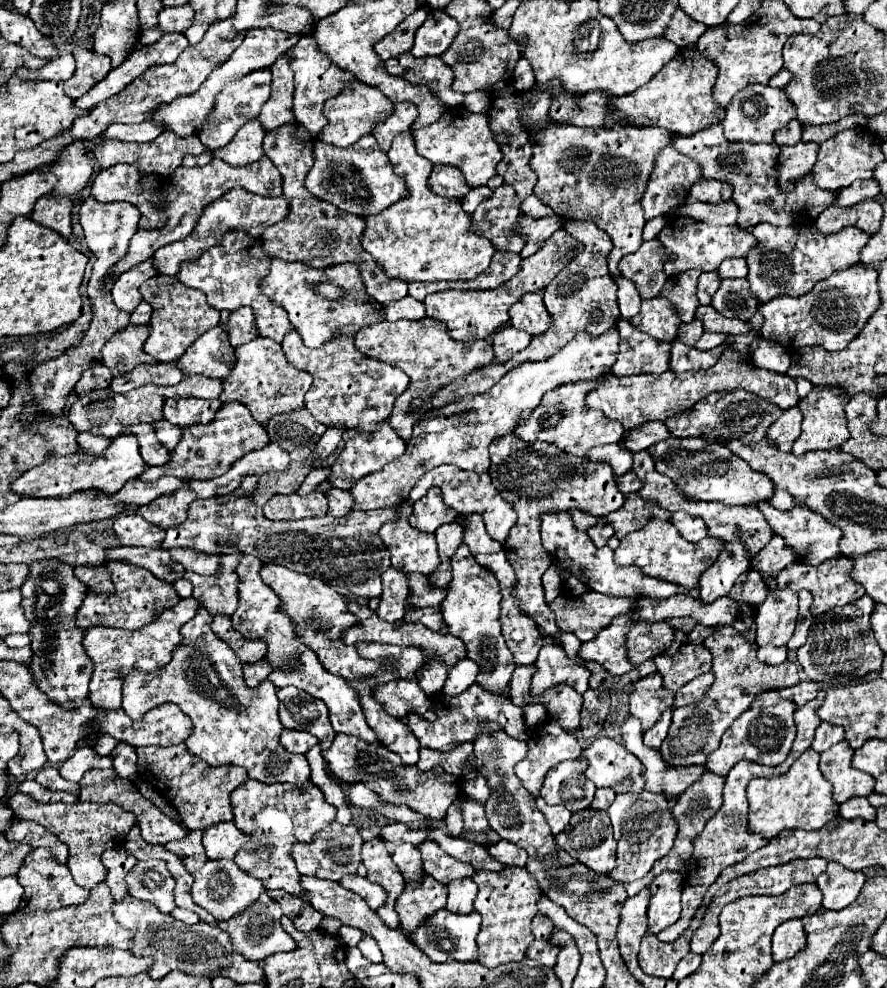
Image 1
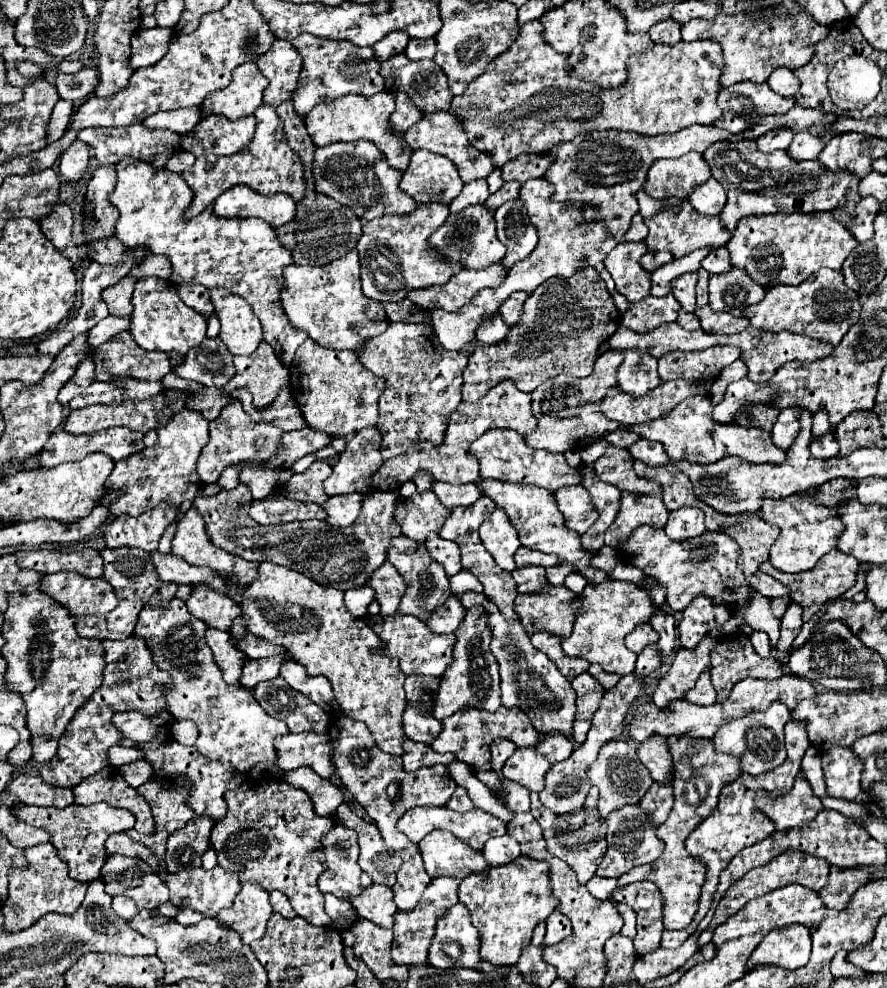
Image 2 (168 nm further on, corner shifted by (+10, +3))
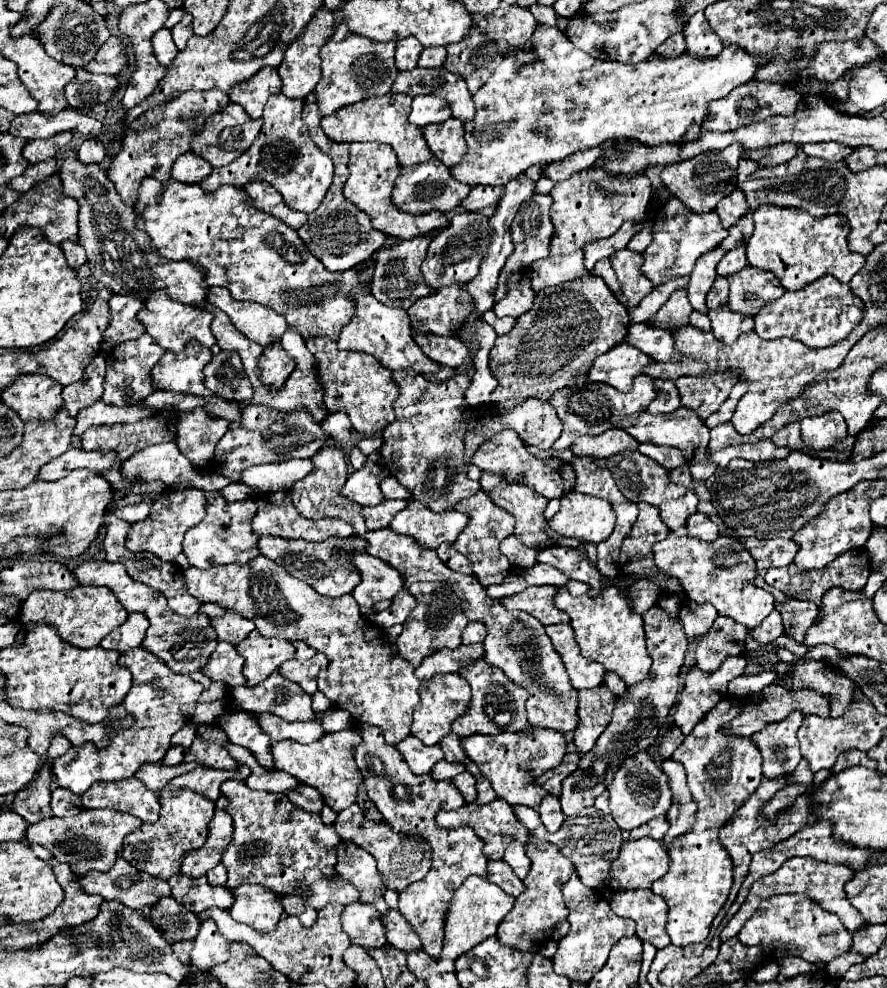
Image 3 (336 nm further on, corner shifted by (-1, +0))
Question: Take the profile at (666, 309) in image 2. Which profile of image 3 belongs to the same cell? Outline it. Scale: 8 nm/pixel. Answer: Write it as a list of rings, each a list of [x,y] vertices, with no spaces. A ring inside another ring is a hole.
[[[674,291],[672,297],[654,313],[646,323],[656,329],[670,329],[672,325],[688,325],[688,317],[692,313],[692,305],[686,297],[686,291]]]

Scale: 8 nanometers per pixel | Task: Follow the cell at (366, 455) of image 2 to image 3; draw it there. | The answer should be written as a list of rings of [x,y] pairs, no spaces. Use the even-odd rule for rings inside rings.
[[[374,451],[366,457],[364,467],[348,477],[340,493],[358,505],[378,505],[384,499],[380,483],[386,477],[390,477],[388,467],[384,465],[380,451]]]

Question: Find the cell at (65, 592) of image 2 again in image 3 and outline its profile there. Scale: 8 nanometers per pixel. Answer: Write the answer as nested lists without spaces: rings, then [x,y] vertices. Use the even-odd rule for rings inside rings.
[[[82,587],[68,589],[68,593],[44,593],[36,591],[28,595],[28,599],[22,603],[22,621],[32,623],[50,623],[58,629],[58,635],[72,643],[74,647],[90,649],[98,647],[102,637],[106,637],[110,631],[120,627],[128,617],[128,611],[116,601],[116,595],[110,589],[104,587]]]

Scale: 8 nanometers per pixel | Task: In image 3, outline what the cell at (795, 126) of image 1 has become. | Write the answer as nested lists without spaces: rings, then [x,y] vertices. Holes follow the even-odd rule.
[[[774,145],[768,149],[760,149],[760,151],[744,151],[742,155],[758,161],[760,165],[772,167],[772,165],[780,165],[780,163],[790,161],[796,155],[796,151],[798,151],[796,145]]]

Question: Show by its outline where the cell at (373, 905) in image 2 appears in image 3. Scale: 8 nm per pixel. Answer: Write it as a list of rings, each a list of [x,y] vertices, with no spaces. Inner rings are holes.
[[[388,909],[388,913],[382,915],[382,923],[384,923],[386,939],[390,945],[402,951],[412,951],[422,947],[418,933],[412,929],[412,925],[408,925],[408,921],[398,909]]]

